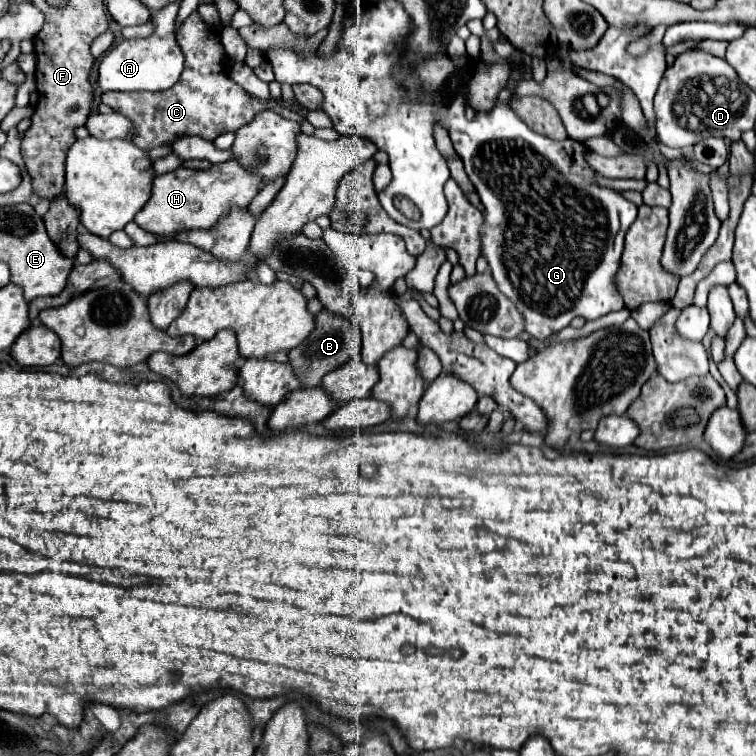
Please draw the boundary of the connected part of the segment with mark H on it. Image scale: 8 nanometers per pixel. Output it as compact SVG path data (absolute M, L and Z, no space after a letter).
M237 161L217 163L203 171L181 167L177 171L155 177L151 199L135 215L135 223L145 231L161 237L179 233L183 229L209 229L223 215L227 215L233 205L247 207L259 193L261 183L263 179L259 175L253 175L253 171L241 167Z

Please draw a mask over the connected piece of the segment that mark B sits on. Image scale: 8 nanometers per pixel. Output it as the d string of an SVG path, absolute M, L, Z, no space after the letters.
M321 309L315 319L317 319L317 327L309 335L309 339L305 339L301 345L297 345L295 349L289 351L289 363L295 371L295 375L301 379L303 387L319 387L321 379L329 371L341 367L347 359L351 359L353 355L357 355L361 351L361 329L353 321L333 315L325 309Z

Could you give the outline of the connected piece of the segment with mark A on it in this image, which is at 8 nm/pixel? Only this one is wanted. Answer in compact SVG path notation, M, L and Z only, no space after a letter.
M169 3L153 15L153 33L139 39L125 39L109 49L99 65L101 91L165 91L177 83L183 71L183 51L175 39L179 3Z

